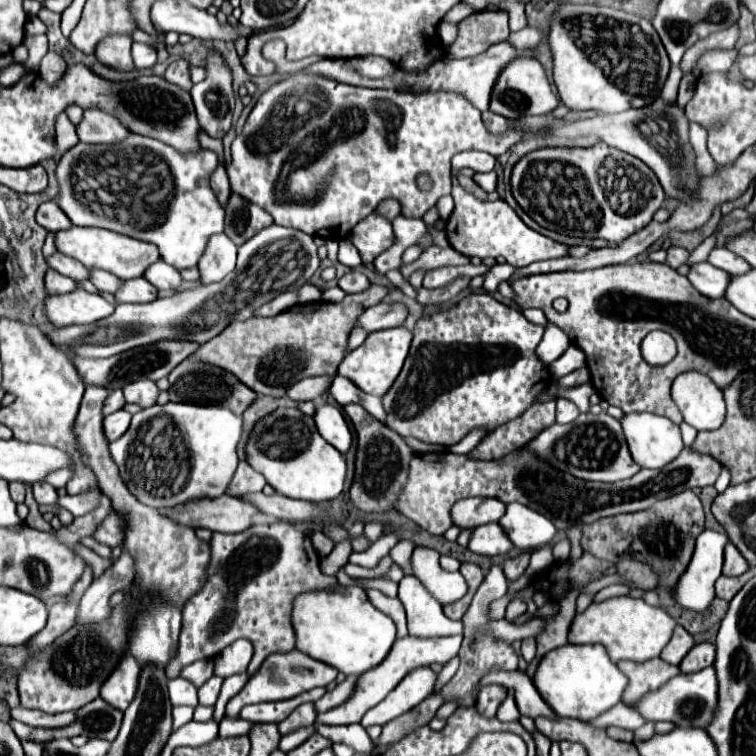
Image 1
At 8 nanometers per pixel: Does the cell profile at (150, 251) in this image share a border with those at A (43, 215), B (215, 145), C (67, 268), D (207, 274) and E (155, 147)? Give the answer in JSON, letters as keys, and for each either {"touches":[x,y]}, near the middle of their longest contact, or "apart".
{"A":{"touches":[63,229]},"B":"apart","C":{"touches":[73,258]},"D":"apart","E":{"touches":[122,234]}}

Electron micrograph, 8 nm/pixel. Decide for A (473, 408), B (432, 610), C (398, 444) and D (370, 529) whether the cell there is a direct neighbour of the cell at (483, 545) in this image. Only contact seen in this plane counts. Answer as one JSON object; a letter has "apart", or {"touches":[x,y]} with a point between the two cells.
{"A":"apart","B":"apart","C":"apart","D":"apart"}

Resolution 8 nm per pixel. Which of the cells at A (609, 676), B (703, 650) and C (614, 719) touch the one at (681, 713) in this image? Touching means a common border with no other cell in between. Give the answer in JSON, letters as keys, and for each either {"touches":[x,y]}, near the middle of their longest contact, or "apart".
{"A":"apart","B":{"touches":[697,670]},"C":{"touches":[639,713]}}

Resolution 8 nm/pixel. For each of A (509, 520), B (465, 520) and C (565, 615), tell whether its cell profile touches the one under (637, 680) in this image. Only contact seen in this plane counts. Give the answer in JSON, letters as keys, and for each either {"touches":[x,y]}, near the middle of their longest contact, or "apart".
{"A":"apart","B":"apart","C":"apart"}

